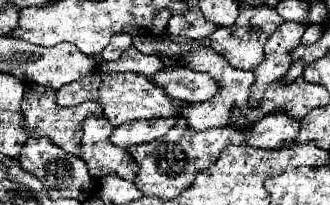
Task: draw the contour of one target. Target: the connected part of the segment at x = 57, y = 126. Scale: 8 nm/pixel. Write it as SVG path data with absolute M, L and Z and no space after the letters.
M26 85L24 99L22 99L22 115L24 115L24 129L28 129L30 135L46 135L56 145L60 145L70 155L80 155L82 151L82 123L88 117L104 117L102 105L96 101L84 101L74 107L60 107L56 103L56 91L44 85Z

